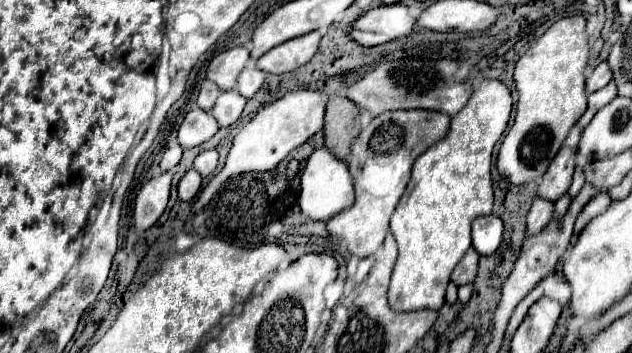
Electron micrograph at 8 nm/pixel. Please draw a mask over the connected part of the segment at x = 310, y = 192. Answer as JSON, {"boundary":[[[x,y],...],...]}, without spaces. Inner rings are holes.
{"boundary":[[[326,146],[312,152],[302,172],[302,192],[300,192],[300,208],[302,214],[310,220],[330,220],[338,212],[350,208],[354,204],[354,184],[346,162],[338,160]]]}

